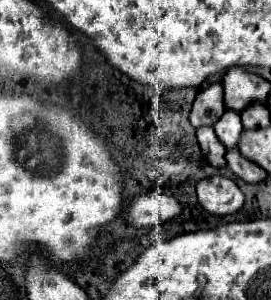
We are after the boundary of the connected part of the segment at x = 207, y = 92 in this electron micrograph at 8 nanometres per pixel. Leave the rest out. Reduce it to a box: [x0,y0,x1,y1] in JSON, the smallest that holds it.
[190,83,224,129]

